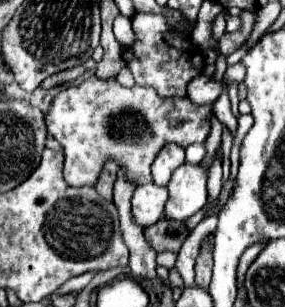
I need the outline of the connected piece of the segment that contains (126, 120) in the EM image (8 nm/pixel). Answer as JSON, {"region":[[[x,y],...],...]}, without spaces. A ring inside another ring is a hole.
{"region":[[[90,77],[82,81],[80,85],[68,87],[60,91],[54,101],[50,111],[44,115],[48,133],[62,145],[66,153],[66,163],[64,163],[64,179],[74,185],[94,185],[102,165],[106,159],[114,159],[122,169],[126,171],[128,179],[144,185],[152,181],[150,175],[150,165],[158,151],[162,149],[164,143],[178,143],[180,147],[188,147],[190,143],[204,143],[208,133],[210,133],[210,119],[212,119],[212,105],[194,105],[188,97],[160,97],[156,89],[152,87],[122,87],[118,81],[100,81],[98,77]]]}

